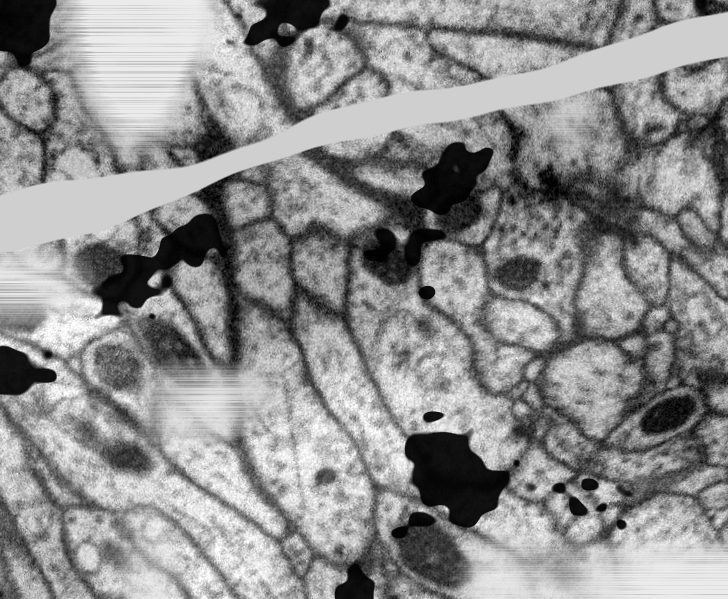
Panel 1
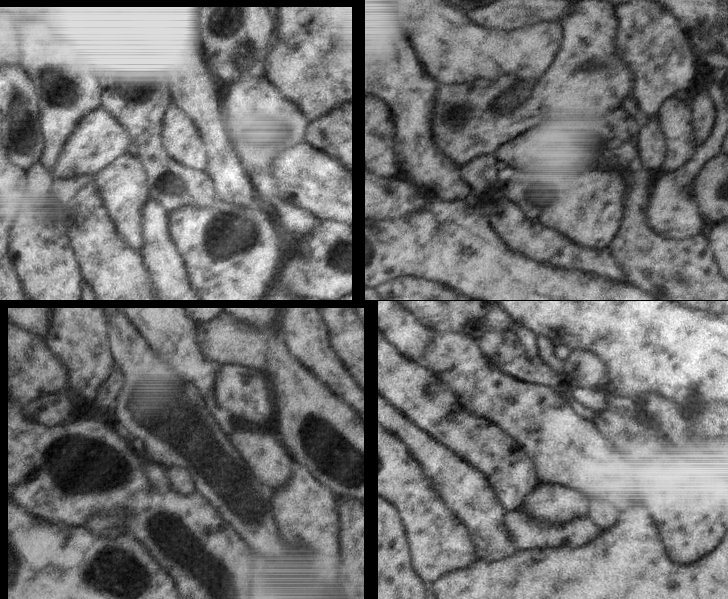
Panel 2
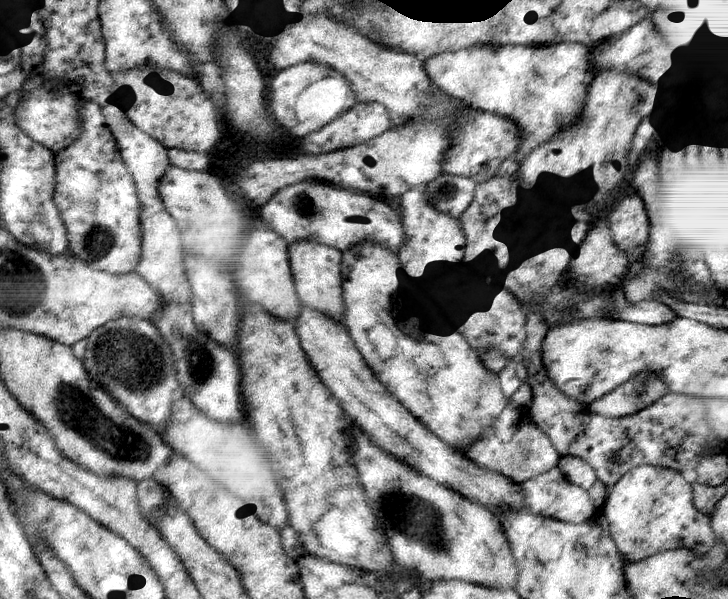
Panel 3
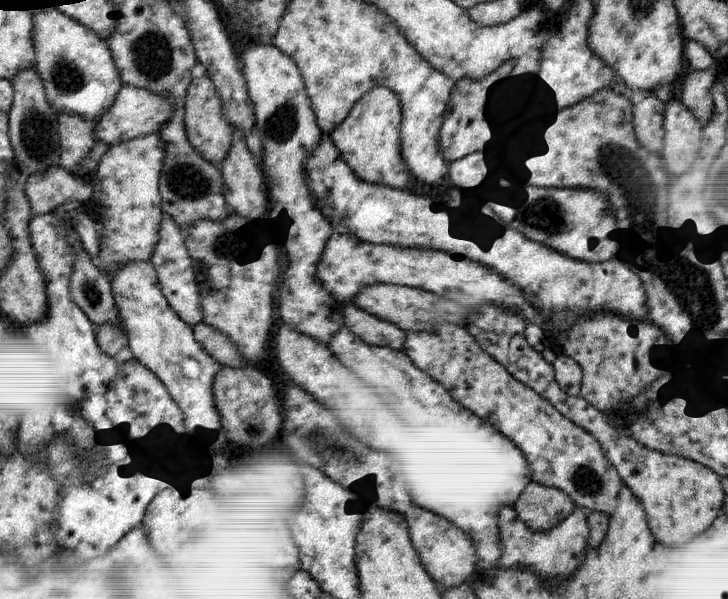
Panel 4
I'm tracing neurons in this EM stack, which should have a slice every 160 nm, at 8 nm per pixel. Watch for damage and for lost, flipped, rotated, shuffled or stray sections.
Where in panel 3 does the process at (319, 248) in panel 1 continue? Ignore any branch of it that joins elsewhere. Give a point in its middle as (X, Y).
(315, 270)

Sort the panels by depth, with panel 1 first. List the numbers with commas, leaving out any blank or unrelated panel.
1, 3, 2, 4

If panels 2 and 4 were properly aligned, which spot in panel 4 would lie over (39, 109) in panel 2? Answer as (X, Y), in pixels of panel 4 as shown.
(46, 85)

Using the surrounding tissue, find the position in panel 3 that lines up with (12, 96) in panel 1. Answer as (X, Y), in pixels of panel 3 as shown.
(20, 112)

